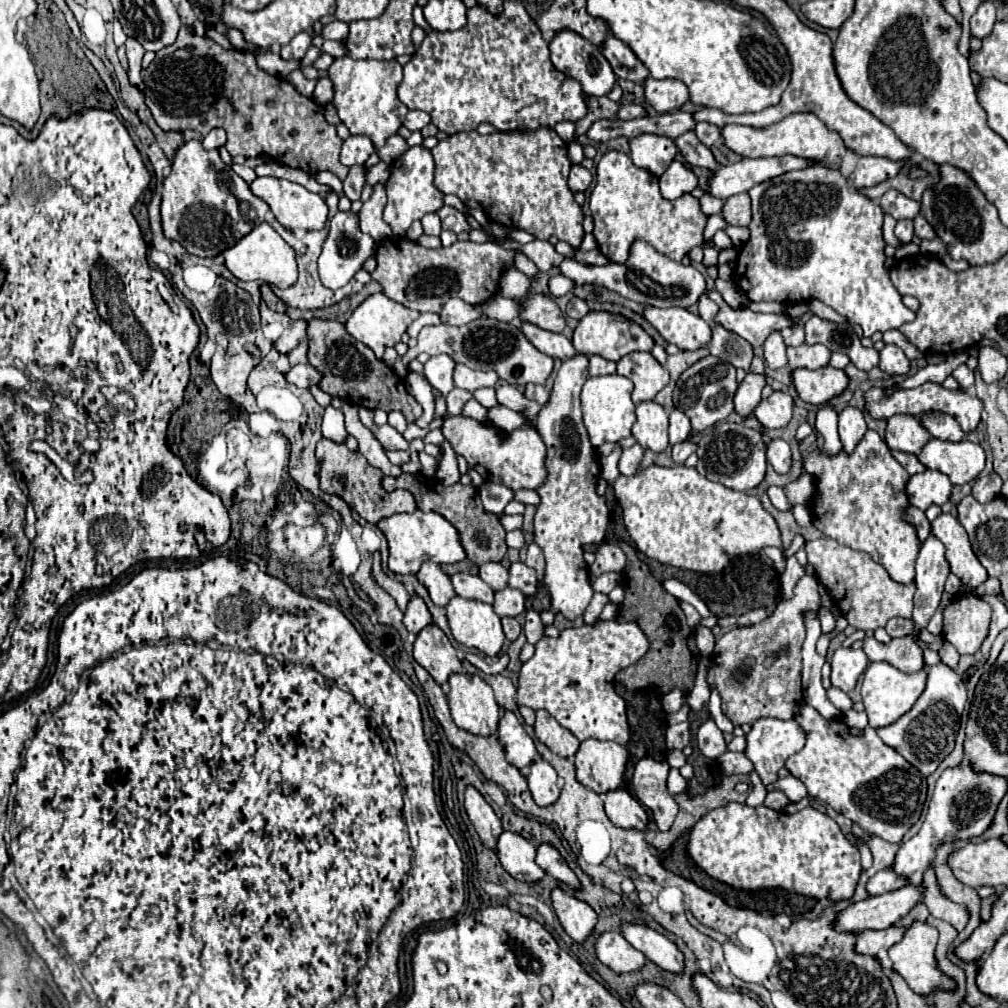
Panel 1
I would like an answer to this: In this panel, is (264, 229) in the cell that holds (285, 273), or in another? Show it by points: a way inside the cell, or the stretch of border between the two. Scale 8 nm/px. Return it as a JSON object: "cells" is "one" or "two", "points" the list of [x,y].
{"cells":"one","points":[[278,251]]}

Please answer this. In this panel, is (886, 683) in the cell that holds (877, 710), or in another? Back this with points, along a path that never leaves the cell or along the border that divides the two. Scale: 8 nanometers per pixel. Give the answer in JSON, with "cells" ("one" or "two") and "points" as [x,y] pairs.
{"cells":"one","points":[[883,697]]}

